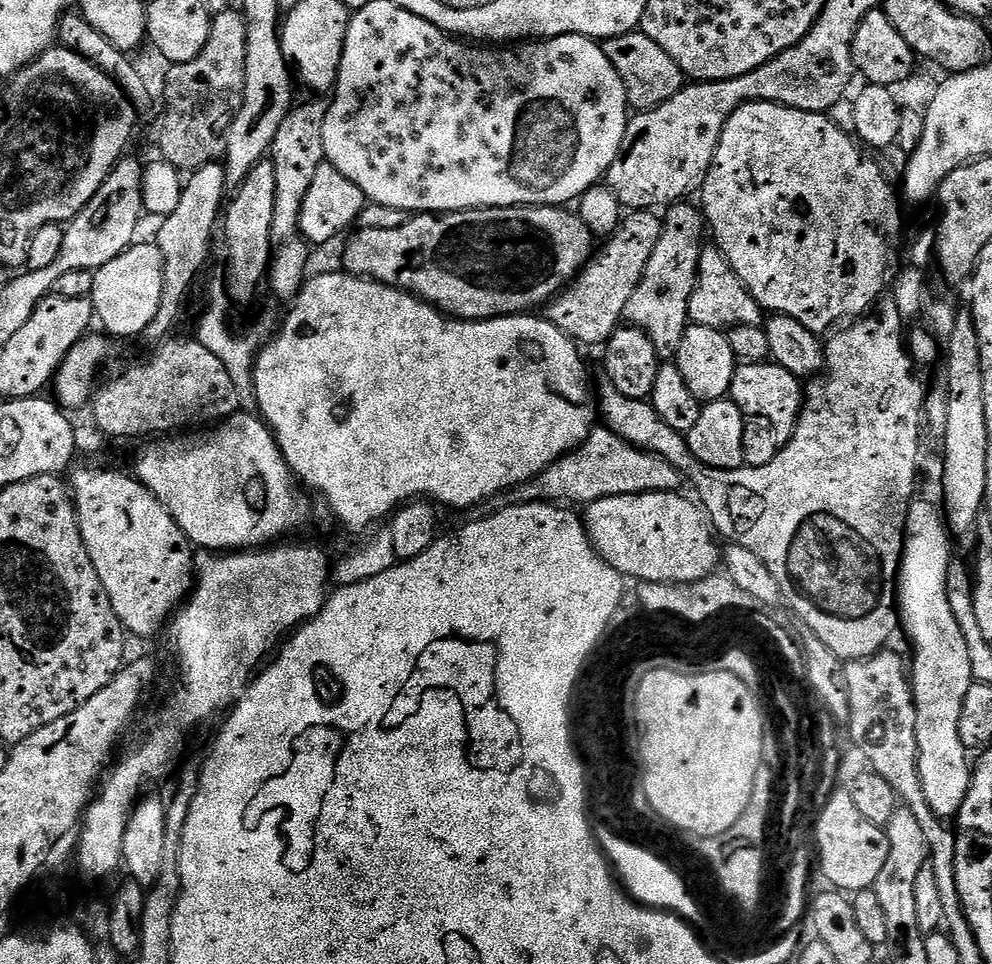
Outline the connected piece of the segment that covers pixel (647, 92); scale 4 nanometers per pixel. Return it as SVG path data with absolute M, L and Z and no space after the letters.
M637 30L628 32L625 36L615 36L603 41L602 47L614 70L618 70L628 95L628 103L636 112L657 108L685 87L686 77L680 71L678 62L674 62L674 58L670 58L670 54L666 54L666 50L662 50L662 46L654 42L654 38L646 38L644 32Z

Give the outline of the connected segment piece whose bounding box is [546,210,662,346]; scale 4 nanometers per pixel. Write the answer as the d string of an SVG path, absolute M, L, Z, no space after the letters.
M636 210L625 215L620 221L620 227L603 241L604 249L597 251L585 264L580 275L547 305L546 318L558 330L562 330L575 340L577 345L597 344L603 346L613 336L624 320L626 302L630 302L630 294L634 292L644 270L646 262L652 253L652 247L660 237L661 217L652 210Z

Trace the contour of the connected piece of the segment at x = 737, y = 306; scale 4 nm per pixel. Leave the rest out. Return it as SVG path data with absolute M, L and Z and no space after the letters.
M704 246L700 249L700 272L696 275L696 288L688 300L688 318L698 326L710 326L721 330L743 324L758 328L766 320L759 302L748 293L738 274L734 274L730 262L726 262L720 249L715 246Z

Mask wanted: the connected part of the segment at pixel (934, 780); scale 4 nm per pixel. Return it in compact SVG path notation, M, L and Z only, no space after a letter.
M913 499L904 523L904 554L900 557L898 573L898 620L902 625L902 632L904 628L909 642L912 643L910 683L912 705L916 708L916 770L920 775L922 794L926 796L926 802L936 816L952 818L968 797L968 786L972 782L970 760L968 764L964 757L964 743L962 738L958 738L958 718L962 718L962 702L966 702L966 690L970 690L974 681L966 638L962 638L958 618L954 618L954 610L950 610L948 571L953 568L954 560L953 541L950 539L946 517L939 503L931 504L928 500L920 499Z

